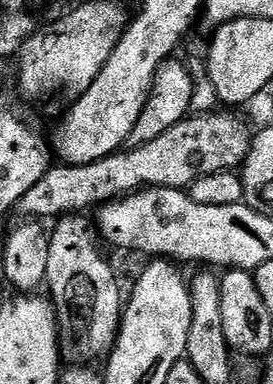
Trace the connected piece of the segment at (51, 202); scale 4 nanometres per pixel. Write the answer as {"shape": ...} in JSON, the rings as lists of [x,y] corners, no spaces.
{"shape":[[[226,114],[185,116],[143,146],[110,154],[92,164],[51,165],[49,172],[24,192],[16,210],[46,218],[49,214],[86,212],[89,206],[97,207],[147,186],[167,186],[173,190],[188,188],[200,176],[219,174],[221,170],[237,171],[246,158],[251,137],[251,131],[246,131],[240,119],[229,118]]]}

